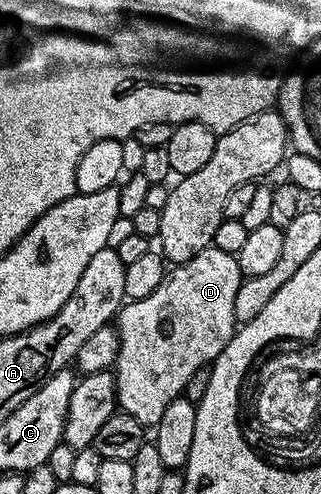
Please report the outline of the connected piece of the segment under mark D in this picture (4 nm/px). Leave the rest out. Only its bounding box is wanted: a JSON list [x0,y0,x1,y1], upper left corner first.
[115,245,243,428]

